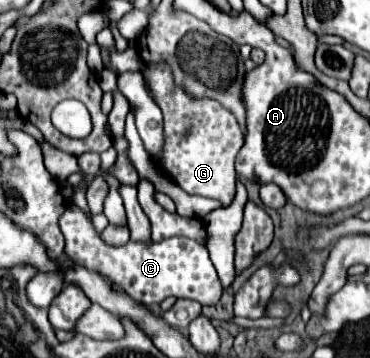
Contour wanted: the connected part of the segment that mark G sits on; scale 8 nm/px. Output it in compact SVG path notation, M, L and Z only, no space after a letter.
M145 65L141 67L147 77L157 105L165 117L165 145L157 157L157 165L171 177L183 191L201 197L219 199L229 205L235 199L235 157L243 147L243 133L235 117L213 99L193 99L183 89L173 85L171 69L167 65Z

